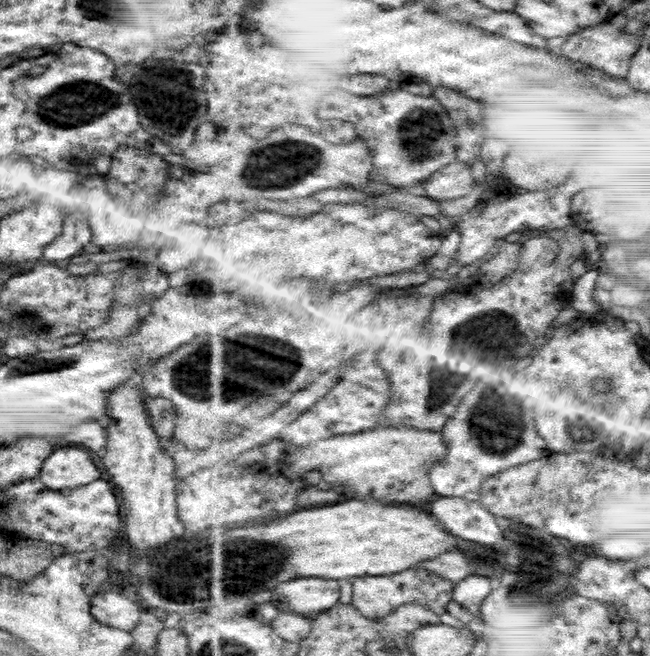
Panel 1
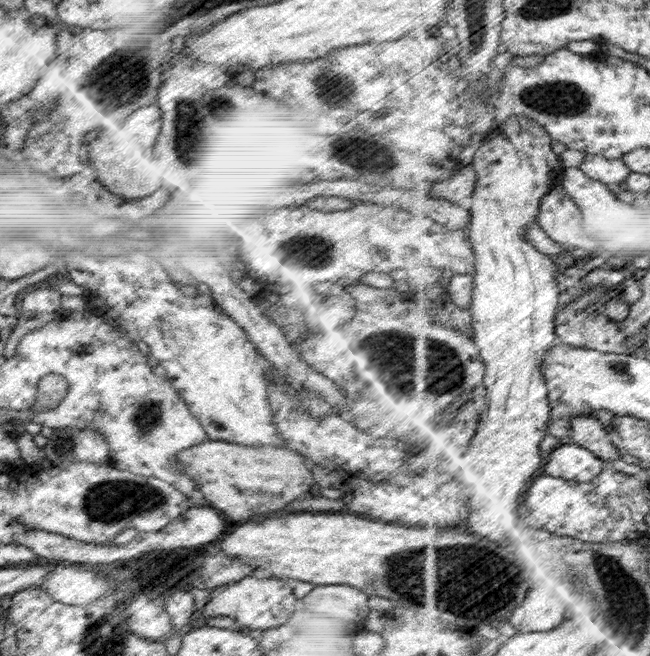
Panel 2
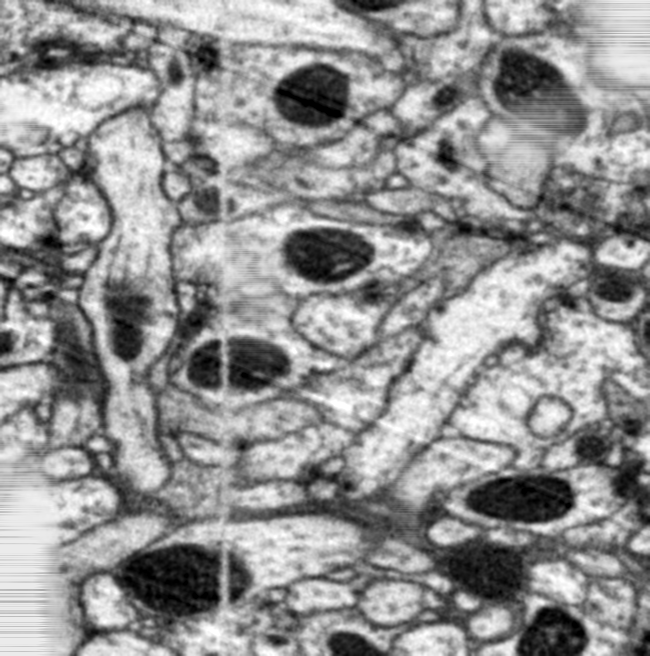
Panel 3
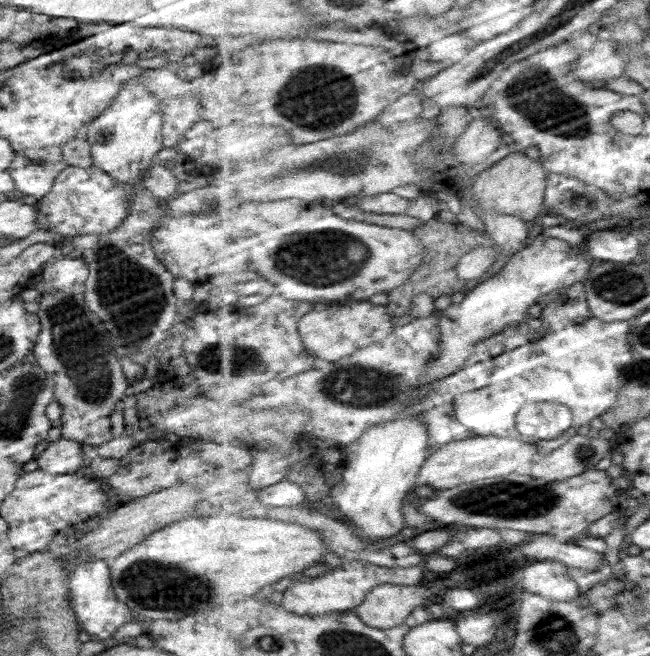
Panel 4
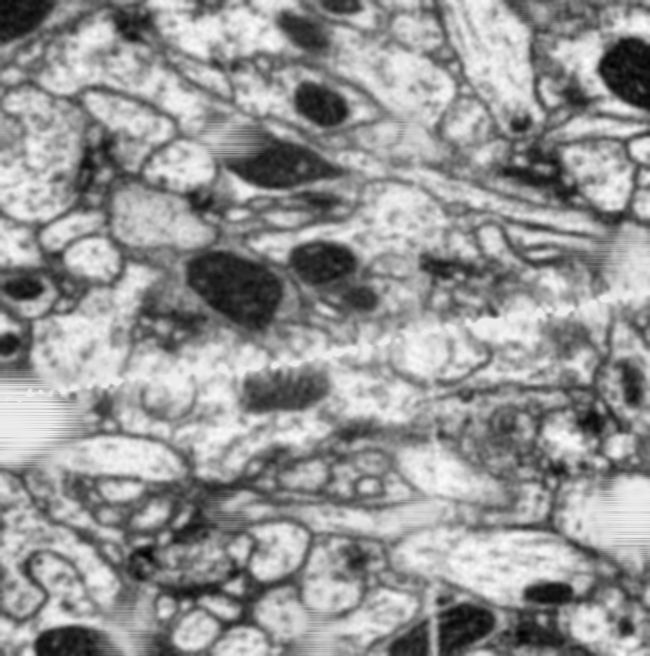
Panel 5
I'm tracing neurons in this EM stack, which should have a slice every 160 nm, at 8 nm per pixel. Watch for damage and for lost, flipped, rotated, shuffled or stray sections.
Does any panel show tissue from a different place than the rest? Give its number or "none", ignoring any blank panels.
none

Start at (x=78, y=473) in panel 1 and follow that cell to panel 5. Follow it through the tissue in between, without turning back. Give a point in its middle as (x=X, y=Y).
(x=618, y=447)

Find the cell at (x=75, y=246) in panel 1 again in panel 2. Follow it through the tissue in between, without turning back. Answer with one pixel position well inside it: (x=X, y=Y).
(x=560, y=215)

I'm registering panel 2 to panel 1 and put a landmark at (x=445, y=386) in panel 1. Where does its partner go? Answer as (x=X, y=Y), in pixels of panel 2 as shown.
(x=202, y=395)

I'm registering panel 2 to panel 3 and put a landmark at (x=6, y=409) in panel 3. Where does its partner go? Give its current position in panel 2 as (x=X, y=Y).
(x=638, y=404)

